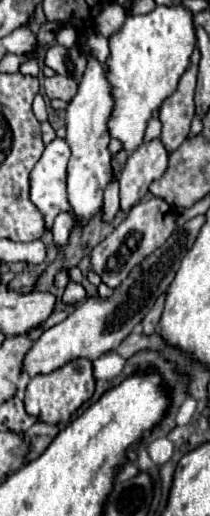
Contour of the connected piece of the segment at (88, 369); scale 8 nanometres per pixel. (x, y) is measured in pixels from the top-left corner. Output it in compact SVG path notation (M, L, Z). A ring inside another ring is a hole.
M78 358L68 362L66 366L50 372L50 374L38 374L30 380L26 386L24 406L26 412L40 422L46 424L60 424L68 422L72 414L94 394L94 376L92 376L92 362L86 358Z

